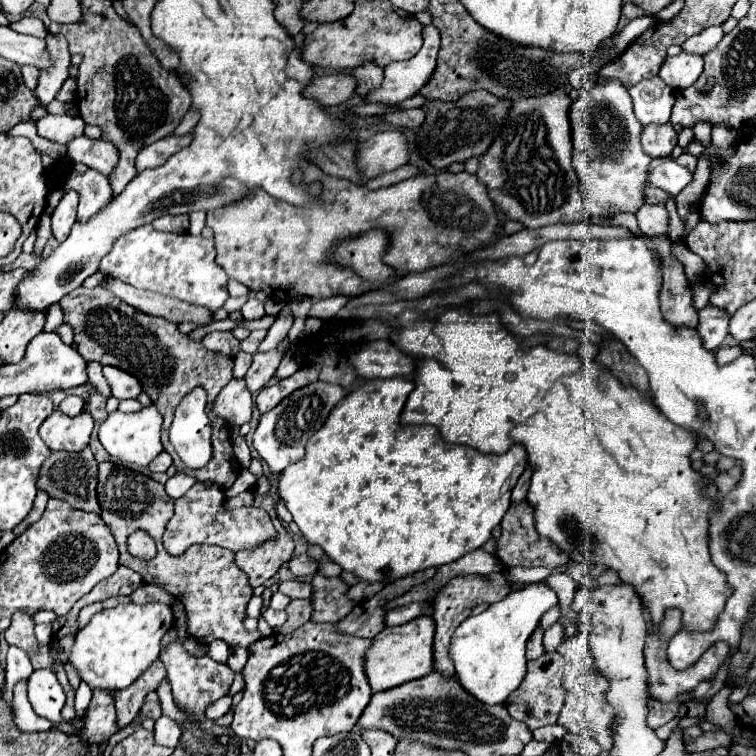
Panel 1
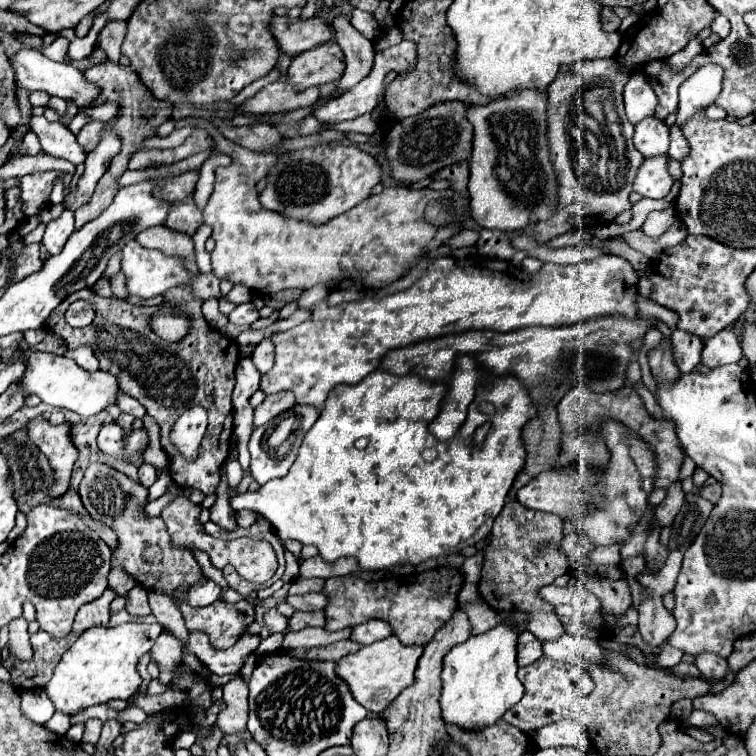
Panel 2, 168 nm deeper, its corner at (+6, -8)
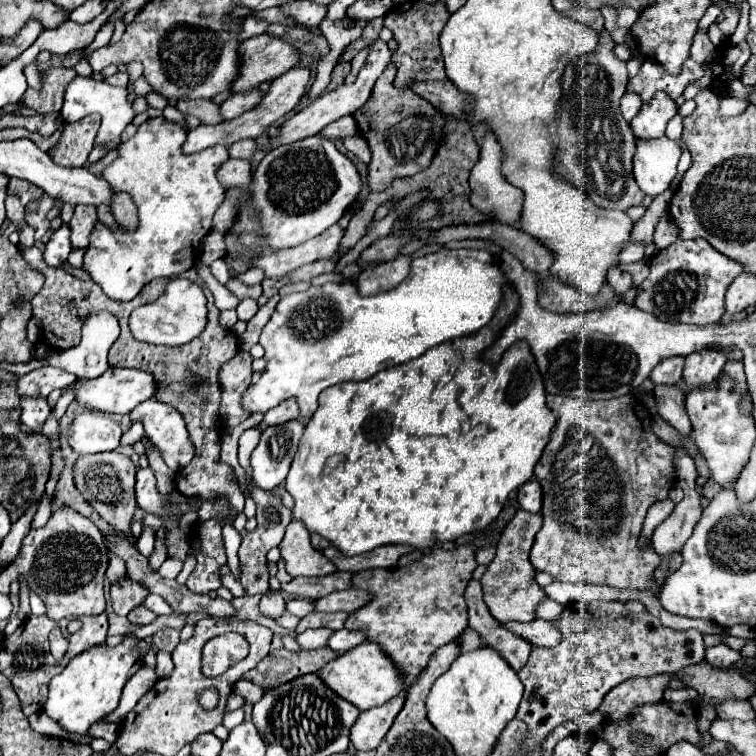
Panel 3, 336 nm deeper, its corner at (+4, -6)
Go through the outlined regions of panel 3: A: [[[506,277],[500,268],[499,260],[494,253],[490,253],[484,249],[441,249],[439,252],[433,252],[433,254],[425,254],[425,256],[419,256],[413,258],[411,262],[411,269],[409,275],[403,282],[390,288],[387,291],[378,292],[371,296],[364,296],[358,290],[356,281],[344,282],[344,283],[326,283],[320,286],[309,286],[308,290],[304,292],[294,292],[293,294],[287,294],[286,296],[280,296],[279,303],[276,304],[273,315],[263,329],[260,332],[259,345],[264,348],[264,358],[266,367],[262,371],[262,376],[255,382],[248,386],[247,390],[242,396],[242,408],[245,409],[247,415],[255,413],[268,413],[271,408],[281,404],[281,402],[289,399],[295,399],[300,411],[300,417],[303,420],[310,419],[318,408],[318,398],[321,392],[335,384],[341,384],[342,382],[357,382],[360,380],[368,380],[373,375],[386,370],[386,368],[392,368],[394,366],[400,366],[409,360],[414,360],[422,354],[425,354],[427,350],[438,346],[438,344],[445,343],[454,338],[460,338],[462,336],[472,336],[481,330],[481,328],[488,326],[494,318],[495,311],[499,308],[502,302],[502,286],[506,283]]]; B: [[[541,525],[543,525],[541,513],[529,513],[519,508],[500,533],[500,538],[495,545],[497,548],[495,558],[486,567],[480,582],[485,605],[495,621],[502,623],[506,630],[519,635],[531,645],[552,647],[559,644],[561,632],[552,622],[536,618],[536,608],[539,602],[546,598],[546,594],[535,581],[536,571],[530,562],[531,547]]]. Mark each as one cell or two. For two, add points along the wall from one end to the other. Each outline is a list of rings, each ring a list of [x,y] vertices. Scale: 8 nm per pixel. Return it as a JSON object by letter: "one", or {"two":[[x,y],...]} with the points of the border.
{"A":"one","B":{"two":[[536,619],[524,622],[512,620],[502,623]]}}

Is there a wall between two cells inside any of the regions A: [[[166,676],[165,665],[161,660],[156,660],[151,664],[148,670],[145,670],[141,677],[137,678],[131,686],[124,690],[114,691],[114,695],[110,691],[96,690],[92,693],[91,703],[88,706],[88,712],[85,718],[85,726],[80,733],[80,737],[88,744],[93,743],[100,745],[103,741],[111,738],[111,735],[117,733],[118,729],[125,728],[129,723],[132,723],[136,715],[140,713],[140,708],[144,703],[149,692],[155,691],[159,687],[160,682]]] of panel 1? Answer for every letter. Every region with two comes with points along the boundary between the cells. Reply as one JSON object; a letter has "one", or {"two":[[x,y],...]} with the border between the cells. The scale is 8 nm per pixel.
{"A":{"two":[[114,695],[113,703],[117,729]]}}

